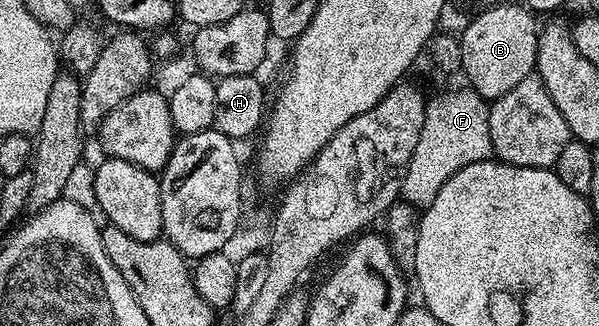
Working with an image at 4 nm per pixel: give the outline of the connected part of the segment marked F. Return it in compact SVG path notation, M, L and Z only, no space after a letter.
M469 88L432 97L426 105L419 143L412 151L401 180L402 199L413 207L426 208L463 166L488 160L492 156L488 101Z

